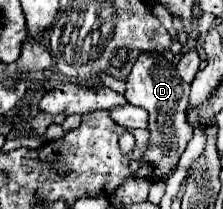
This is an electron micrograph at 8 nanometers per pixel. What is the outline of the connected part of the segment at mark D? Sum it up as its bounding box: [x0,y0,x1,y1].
[125,54,193,182]

